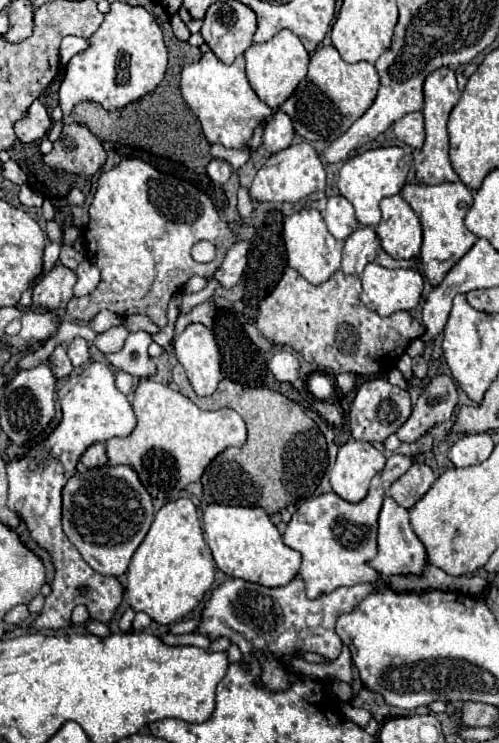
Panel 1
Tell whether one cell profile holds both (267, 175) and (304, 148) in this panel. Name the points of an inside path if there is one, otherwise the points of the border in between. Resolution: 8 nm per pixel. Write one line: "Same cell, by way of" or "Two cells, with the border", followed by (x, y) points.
Same cell, by way of (277, 176)

